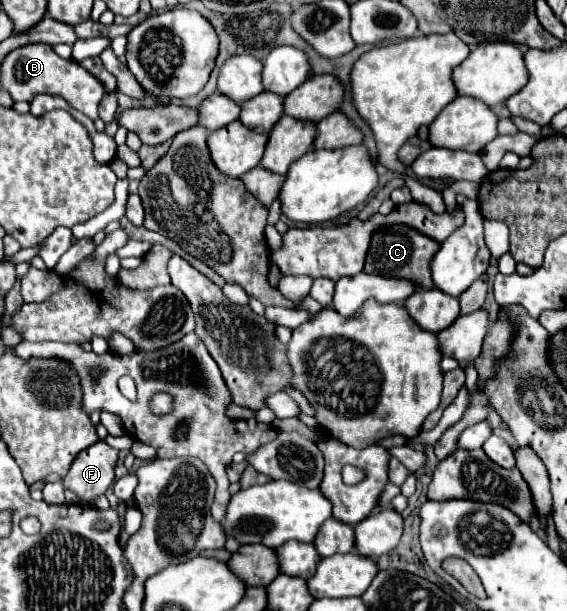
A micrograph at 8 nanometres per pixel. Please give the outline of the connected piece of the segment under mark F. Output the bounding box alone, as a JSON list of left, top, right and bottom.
[63,441,117,501]

